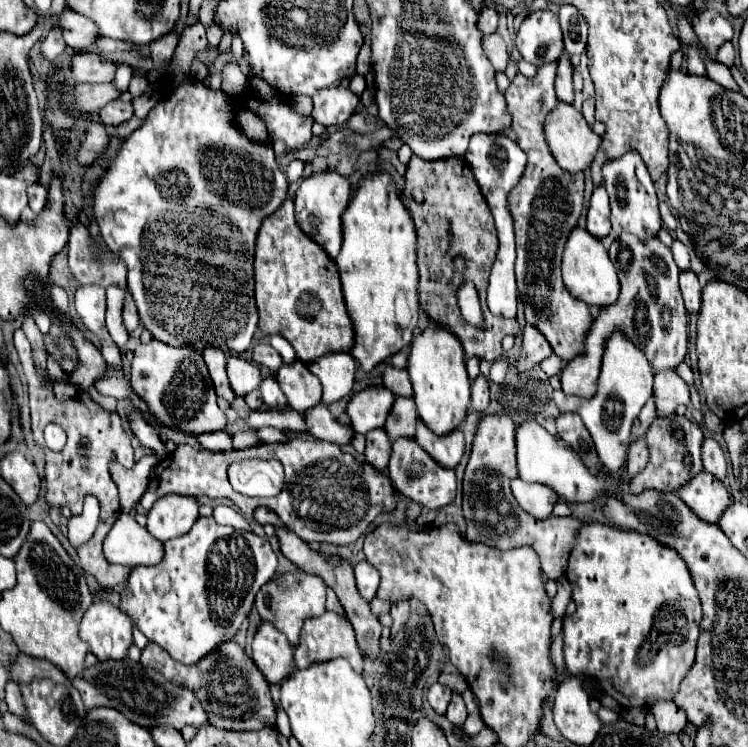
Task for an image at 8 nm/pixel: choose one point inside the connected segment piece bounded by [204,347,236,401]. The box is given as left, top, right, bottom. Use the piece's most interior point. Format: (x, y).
(215, 359)

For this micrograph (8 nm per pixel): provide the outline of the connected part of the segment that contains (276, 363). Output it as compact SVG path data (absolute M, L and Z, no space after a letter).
M258 343L258 345L254 345L252 351L250 351L250 359L252 359L254 363L258 363L258 365L268 367L272 373L276 373L276 371L282 367L280 355L278 355L278 353L274 351L274 347L268 345L268 343Z

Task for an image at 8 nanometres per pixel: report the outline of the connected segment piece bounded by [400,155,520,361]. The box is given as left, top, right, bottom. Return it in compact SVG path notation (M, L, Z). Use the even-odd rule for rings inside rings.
M412 157L408 169L406 169L406 187L400 193L402 203L410 211L416 227L416 255L418 255L418 267L420 267L420 307L426 311L426 315L438 325L448 329L450 333L456 333L456 337L462 343L466 359L478 357L484 361L496 361L502 355L502 337L506 335L518 335L518 323L516 319L500 319L490 313L486 301L484 301L484 289L488 285L488 273L498 249L498 237L494 227L494 217L486 205L486 199L480 193L480 187L468 167L462 159L442 159L442 161L424 161L420 157ZM412 187L420 187L426 195L424 203L414 203L406 191ZM456 257L464 257L466 261L466 275L460 275L454 267ZM462 279L470 279L476 283L482 315L484 315L484 327L474 327L464 321L460 315L460 309L456 305L456 289L462 283Z

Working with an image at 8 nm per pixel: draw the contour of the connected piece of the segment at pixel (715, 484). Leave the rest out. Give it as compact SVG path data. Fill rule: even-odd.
M700 473L696 479L692 479L684 489L680 489L678 497L704 521L716 523L720 521L722 513L732 503L726 487L722 481L712 477L710 473Z

